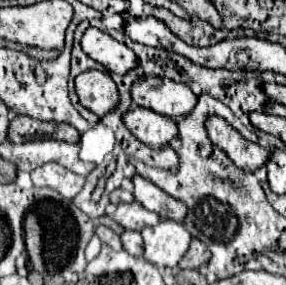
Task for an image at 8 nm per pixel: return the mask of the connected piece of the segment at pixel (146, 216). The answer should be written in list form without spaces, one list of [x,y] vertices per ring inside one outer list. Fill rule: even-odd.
[[[133,201],[129,205],[117,205],[115,213],[129,213],[129,221],[127,221],[127,229],[135,229],[135,231],[141,231],[143,227],[149,227],[149,225],[157,225],[159,223],[159,215],[145,209],[141,203]]]

